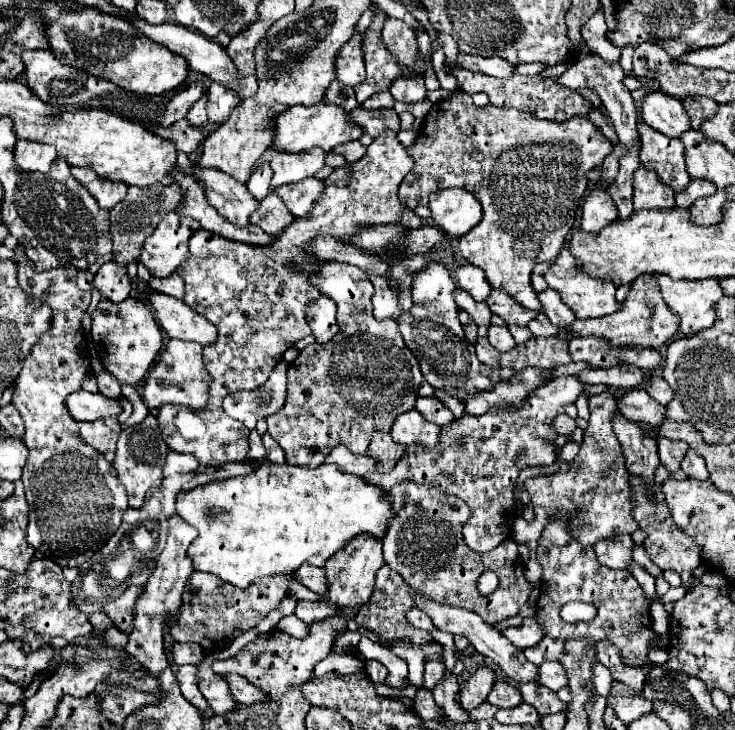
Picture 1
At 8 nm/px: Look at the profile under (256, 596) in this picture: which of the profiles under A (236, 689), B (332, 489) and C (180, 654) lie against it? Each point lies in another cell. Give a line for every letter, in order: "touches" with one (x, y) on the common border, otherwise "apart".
A: apart
B: touches (235, 585)
C: touches (195, 642)

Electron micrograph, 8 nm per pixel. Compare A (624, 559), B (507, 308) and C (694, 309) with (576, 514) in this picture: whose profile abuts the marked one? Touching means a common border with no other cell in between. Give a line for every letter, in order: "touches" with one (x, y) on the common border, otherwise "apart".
A: touches (612, 537)
B: apart
C: apart

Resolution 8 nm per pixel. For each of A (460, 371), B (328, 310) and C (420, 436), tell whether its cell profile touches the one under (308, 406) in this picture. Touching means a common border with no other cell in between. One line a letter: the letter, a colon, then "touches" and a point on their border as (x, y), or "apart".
A: touches (409, 349)
B: touches (332, 336)
C: touches (400, 416)

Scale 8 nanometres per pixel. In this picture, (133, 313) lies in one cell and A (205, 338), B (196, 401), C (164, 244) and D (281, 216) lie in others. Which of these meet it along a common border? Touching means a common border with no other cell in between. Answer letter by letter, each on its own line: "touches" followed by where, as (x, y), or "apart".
A: touches (155, 317)
B: touches (154, 364)
C: apart
D: apart

